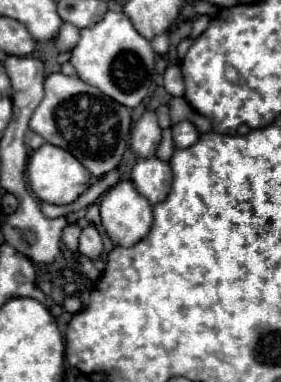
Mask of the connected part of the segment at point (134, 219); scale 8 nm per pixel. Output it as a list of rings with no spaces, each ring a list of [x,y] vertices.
[[[119,181],[101,197],[101,223],[115,245],[135,245],[151,227],[151,203],[131,181]]]

